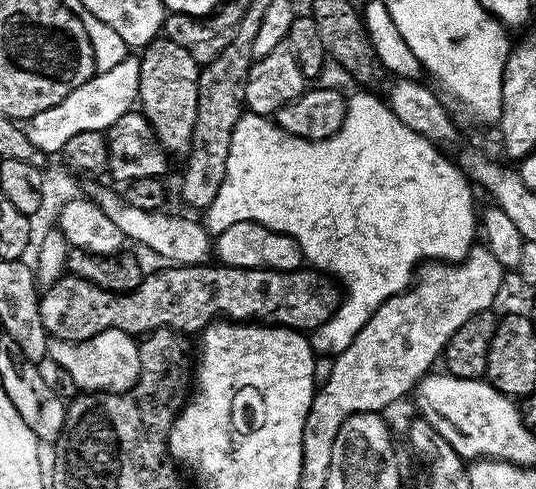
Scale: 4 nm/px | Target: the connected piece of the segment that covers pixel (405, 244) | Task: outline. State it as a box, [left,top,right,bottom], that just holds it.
[202,109,478,356]

